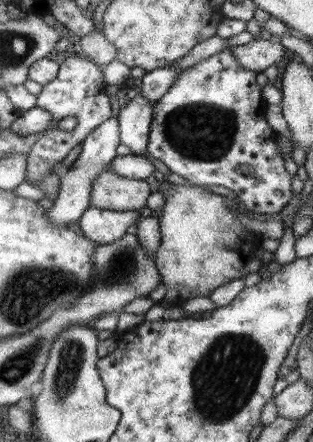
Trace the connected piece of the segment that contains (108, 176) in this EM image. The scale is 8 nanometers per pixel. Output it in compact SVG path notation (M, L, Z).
M108 165L93 182L90 206L111 211L137 211L146 207L151 193L145 180L121 177Z

